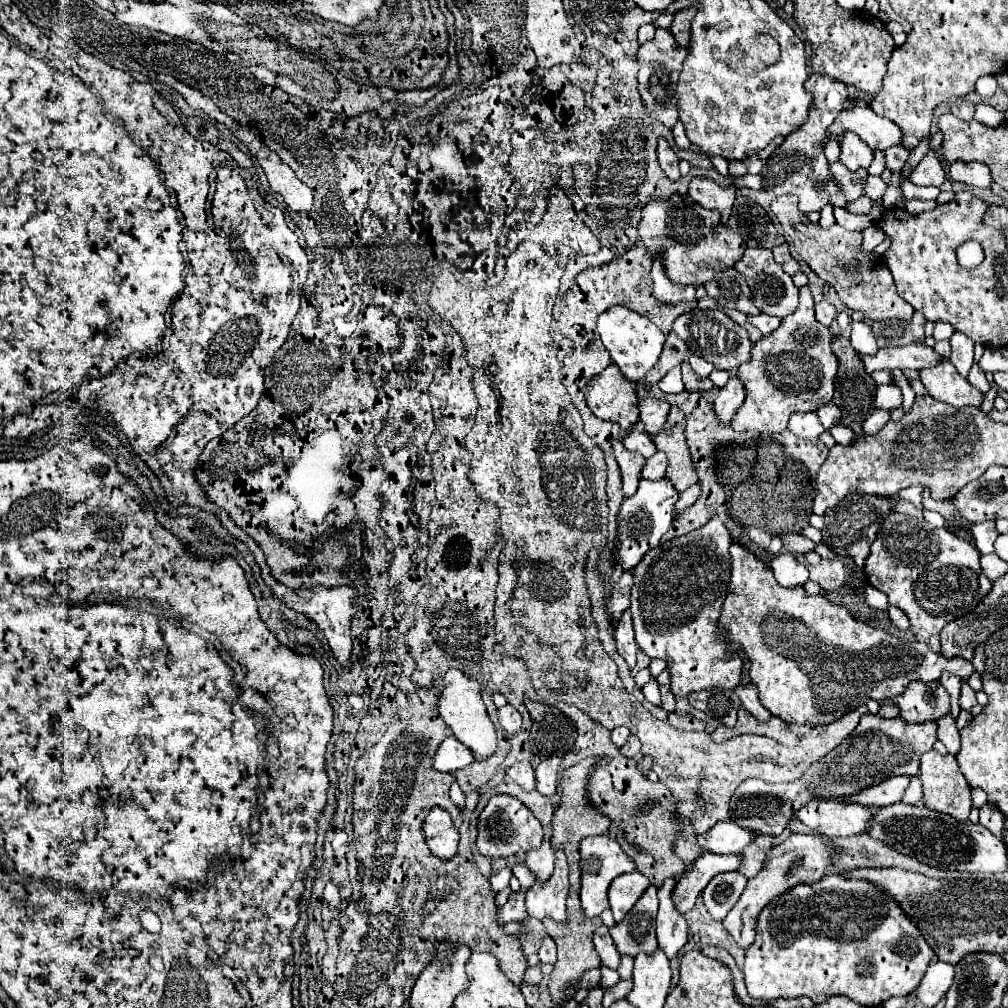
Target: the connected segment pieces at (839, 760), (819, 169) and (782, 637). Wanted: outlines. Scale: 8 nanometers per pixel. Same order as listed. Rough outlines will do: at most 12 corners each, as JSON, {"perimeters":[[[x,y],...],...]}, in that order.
{"perimeters":[[[866,714],[788,784],[744,780],[730,820],[778,836],[810,798],[918,776],[934,722]],[[812,74],[810,118],[766,160],[762,186],[796,194],[804,214],[822,210],[838,186],[822,140],[848,100],[846,86]],[[732,544],[718,626],[762,704],[830,724],[946,660]]]}

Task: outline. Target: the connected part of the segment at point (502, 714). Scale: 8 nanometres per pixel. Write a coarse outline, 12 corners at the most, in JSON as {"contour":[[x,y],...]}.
{"contour":[[510,704],[498,708],[500,726],[514,734],[522,716]]}

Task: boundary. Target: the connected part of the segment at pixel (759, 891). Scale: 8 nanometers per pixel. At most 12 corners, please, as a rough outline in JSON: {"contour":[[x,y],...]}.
{"contour":[[790,834],[768,852],[722,926],[746,950],[758,912],[826,876],[832,850]]}

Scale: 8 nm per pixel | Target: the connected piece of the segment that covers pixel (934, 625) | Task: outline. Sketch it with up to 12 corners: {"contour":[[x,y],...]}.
{"contour":[[890,512],[870,586],[940,634],[990,592],[980,552]]}

